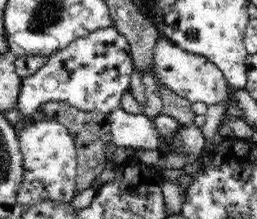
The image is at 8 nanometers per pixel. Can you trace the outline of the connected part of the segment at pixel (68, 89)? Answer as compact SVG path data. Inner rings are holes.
M113 26L98 29L85 35L85 37L76 39L62 50L52 53L41 69L29 77L22 78L19 99L17 99L17 110L23 115L24 121L30 121L31 115L36 118L44 103L66 101L81 111L97 111L109 116L109 113L113 113L117 107L121 107L121 97L130 87L129 79L131 79L131 73L135 69L133 65L131 46L127 38Z

